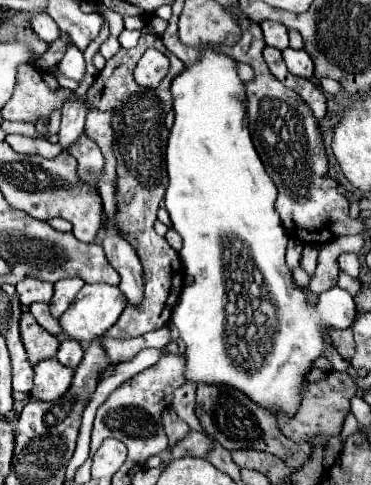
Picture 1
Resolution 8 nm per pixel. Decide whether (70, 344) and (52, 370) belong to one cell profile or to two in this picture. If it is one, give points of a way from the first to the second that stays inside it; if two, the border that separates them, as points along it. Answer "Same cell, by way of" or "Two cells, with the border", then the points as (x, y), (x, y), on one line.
Two cells, with the border (55, 357), (58, 361), (60, 361), (62, 365), (66, 365), (66, 367), (75, 370)

